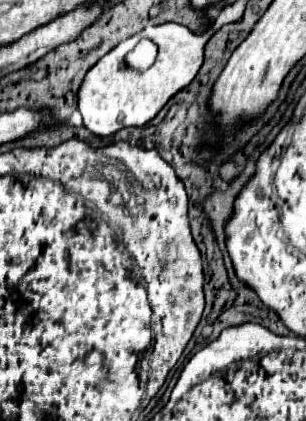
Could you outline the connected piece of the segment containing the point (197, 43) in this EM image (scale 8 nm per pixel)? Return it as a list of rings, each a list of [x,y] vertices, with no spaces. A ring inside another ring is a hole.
[[[165,23],[157,27],[147,27],[135,36],[125,40],[97,61],[85,75],[85,81],[79,89],[79,113],[83,115],[83,125],[99,135],[109,137],[125,127],[143,127],[147,125],[165,103],[179,91],[183,91],[197,75],[203,65],[203,47],[209,41],[211,31],[203,35],[191,33],[187,27],[177,23]],[[141,39],[151,39],[157,45],[155,63],[145,71],[135,71],[125,65],[121,59],[122,46],[136,46]]]

